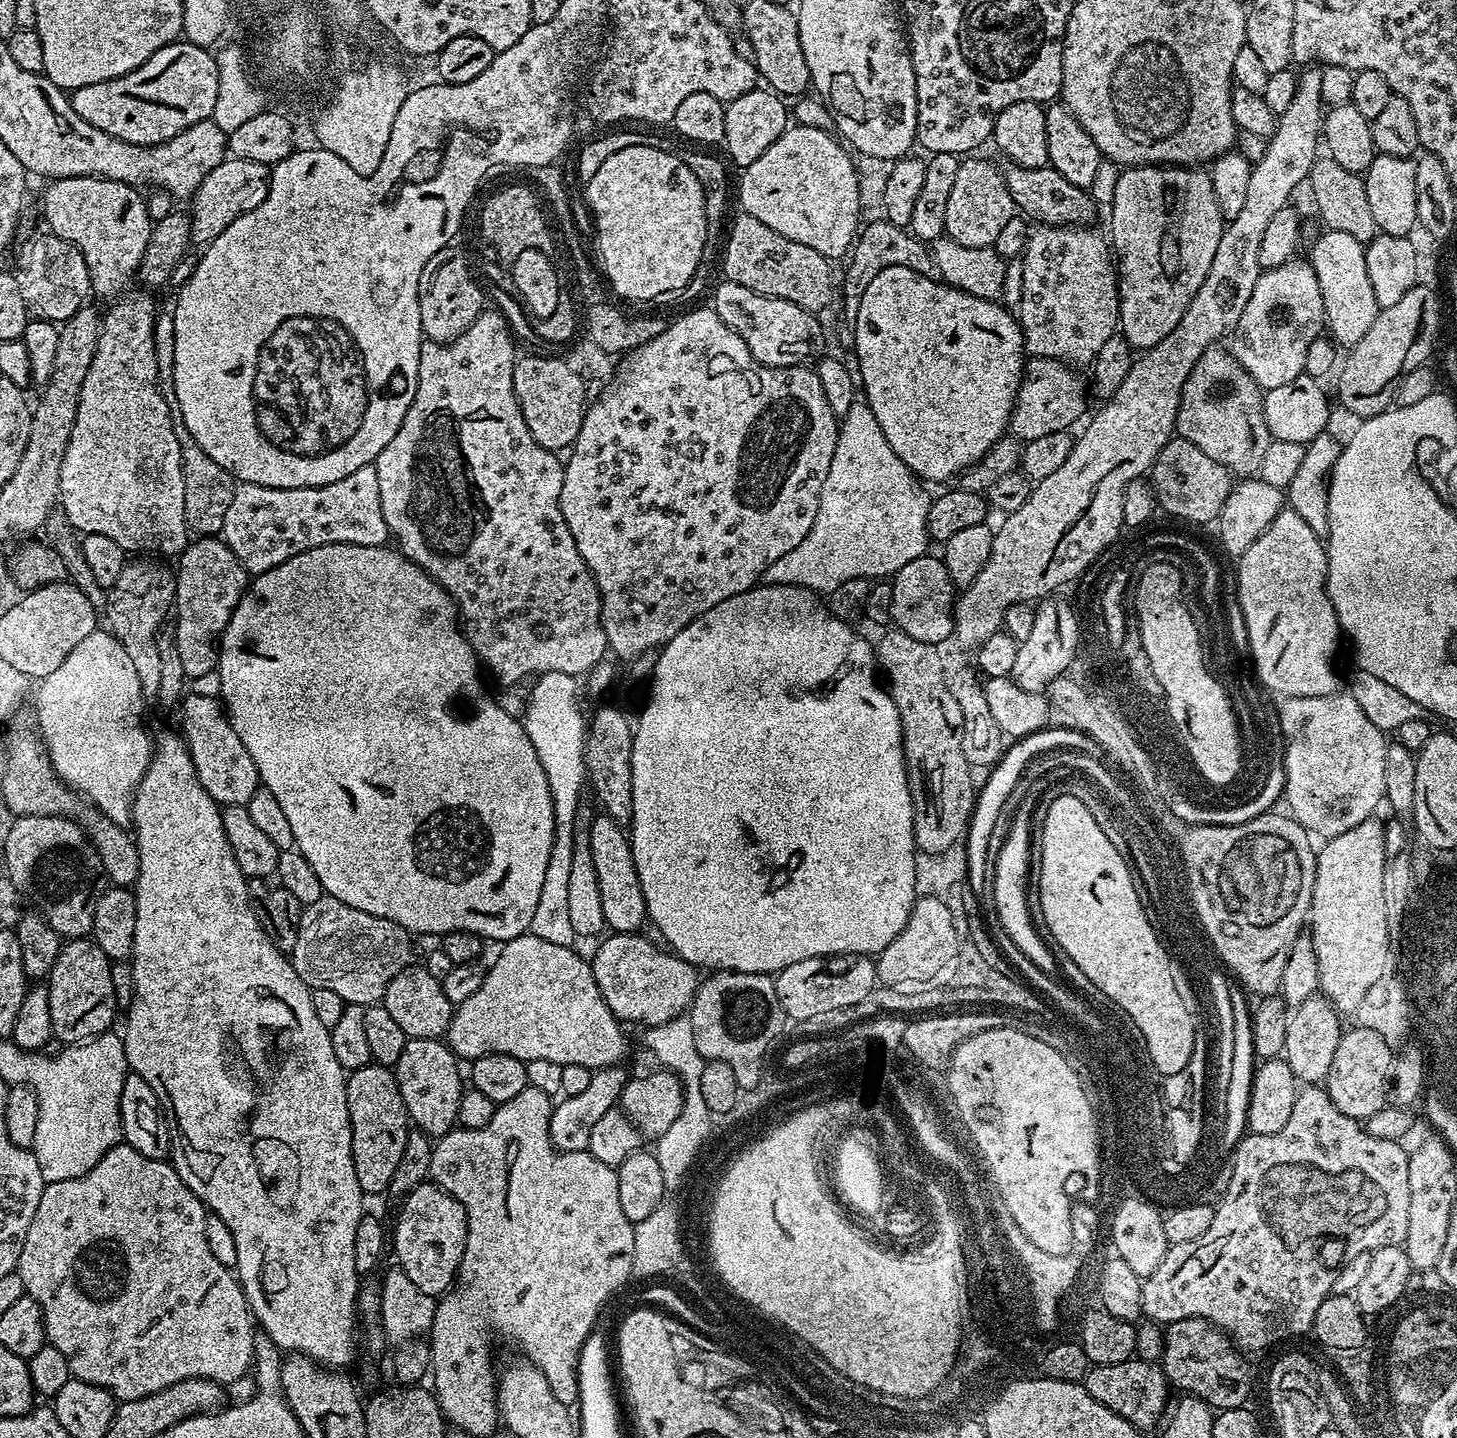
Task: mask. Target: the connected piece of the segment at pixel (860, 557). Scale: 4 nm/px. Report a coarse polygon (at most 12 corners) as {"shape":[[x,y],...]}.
{"shape":[[874,410],[838,424],[814,526],[763,583],[830,594],[929,551]]}

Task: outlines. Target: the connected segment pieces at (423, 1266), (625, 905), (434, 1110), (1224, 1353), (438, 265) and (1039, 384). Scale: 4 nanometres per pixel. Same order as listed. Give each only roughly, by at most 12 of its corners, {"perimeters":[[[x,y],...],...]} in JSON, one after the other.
{"perimeters":[[[431,1182],[403,1197],[390,1244],[423,1293],[452,1287],[468,1219]],[[593,815],[586,831],[612,932],[639,931],[646,898],[629,833]],[[408,1039],[394,1066],[409,1121],[457,1127],[466,1090],[443,1039]],[[1208,1320],[1164,1328],[1169,1385],[1213,1410],[1243,1408],[1252,1380]],[[438,250],[418,282],[420,330],[449,344],[485,311],[468,260]],[[1063,360],[1027,361],[1010,432],[1027,442],[1085,419],[1090,388]]]}

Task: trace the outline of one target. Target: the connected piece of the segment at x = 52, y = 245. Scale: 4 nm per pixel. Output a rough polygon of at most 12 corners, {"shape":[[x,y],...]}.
{"shape":[[45,233],[14,275],[29,313],[61,324],[92,294],[85,258]]}

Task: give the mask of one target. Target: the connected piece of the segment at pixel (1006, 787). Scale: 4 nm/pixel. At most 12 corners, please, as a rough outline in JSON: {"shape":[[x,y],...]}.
{"shape":[[1045,726],[1009,743],[979,785],[968,823],[971,895],[984,888],[994,822],[1035,756],[1071,748],[1101,759],[1075,728]]}

